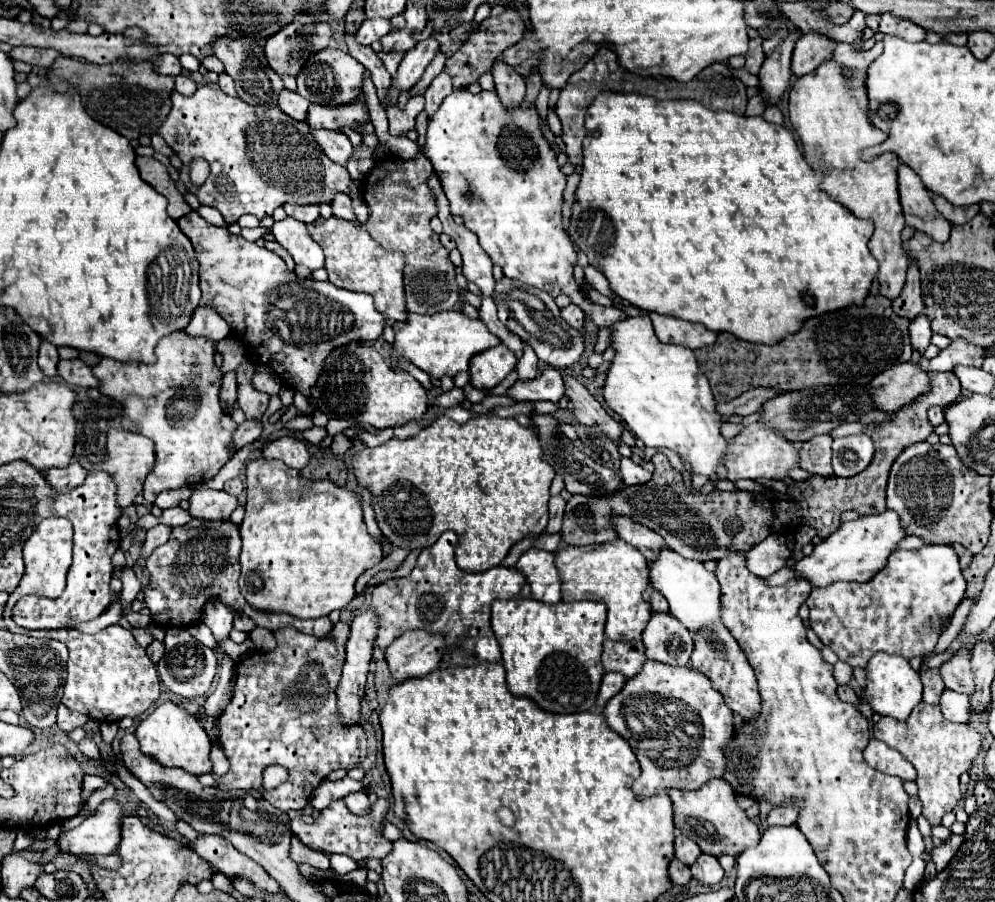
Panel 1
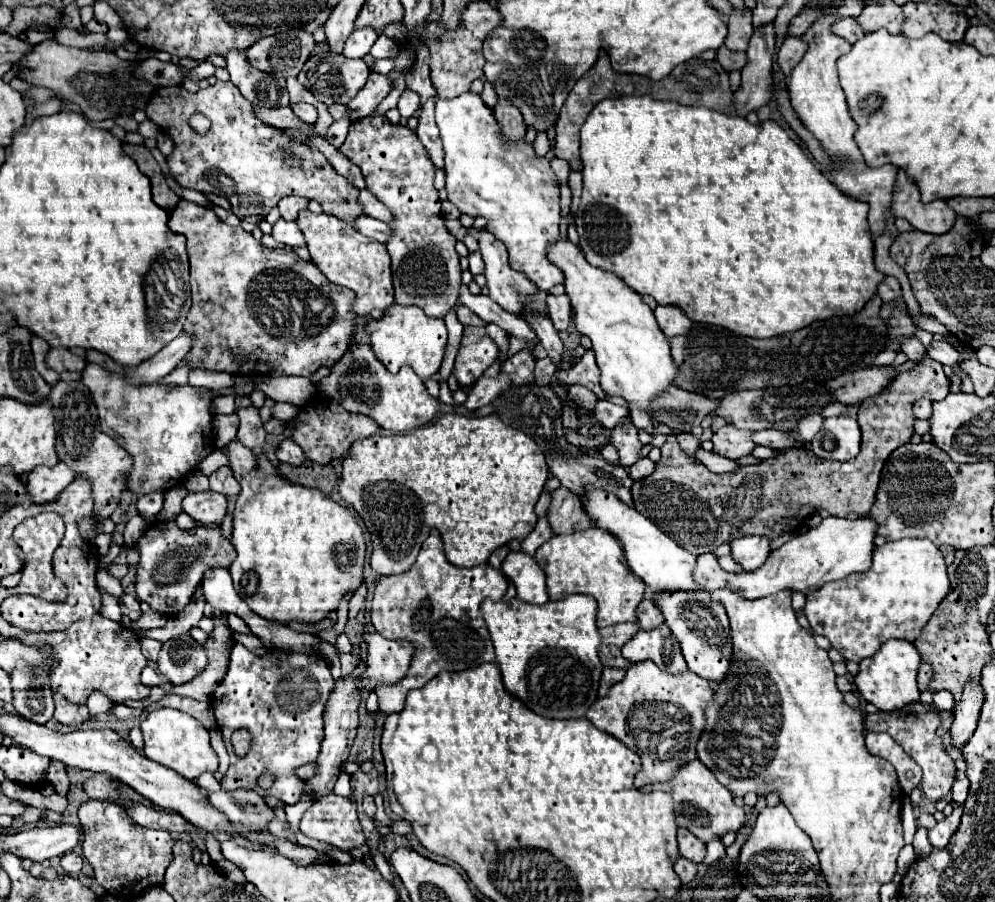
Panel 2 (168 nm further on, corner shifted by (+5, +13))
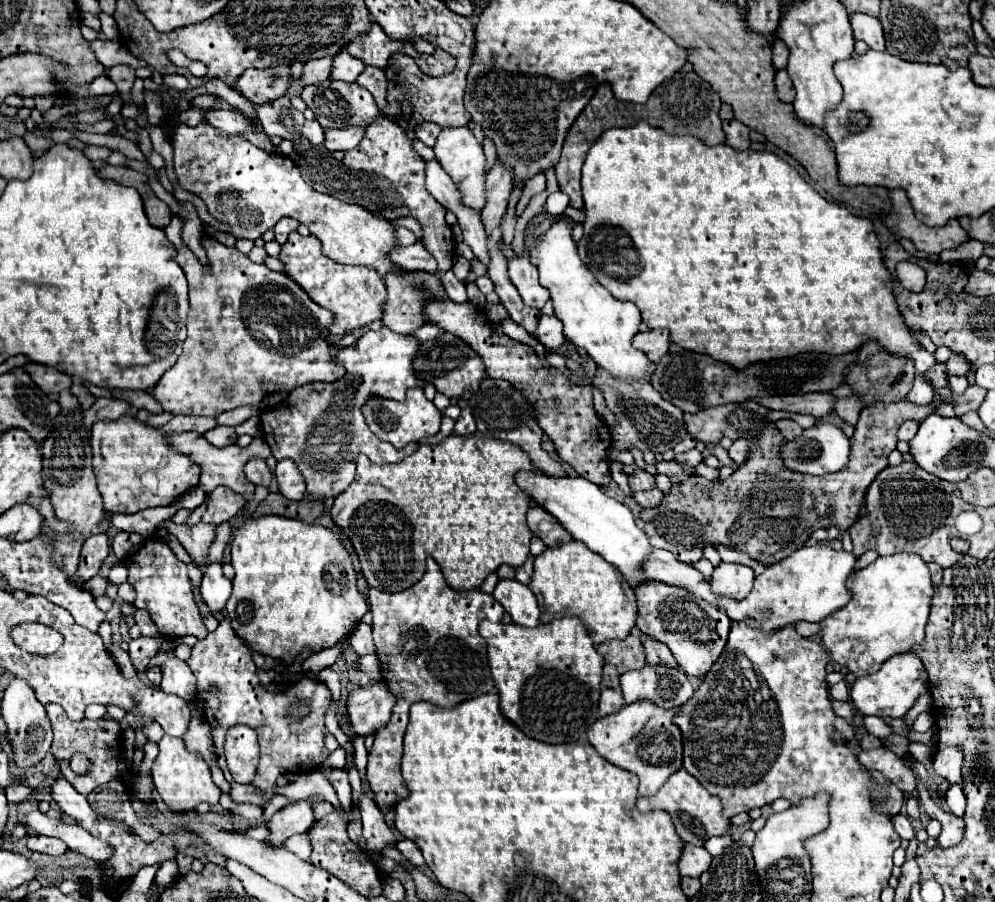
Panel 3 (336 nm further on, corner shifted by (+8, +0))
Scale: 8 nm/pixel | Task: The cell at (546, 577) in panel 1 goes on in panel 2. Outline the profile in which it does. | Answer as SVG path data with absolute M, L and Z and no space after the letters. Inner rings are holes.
M521 551L509 553L501 567L503 575L515 585L517 597L525 603L541 605L549 601L547 587L545 587L545 573L535 563L531 555L525 555Z

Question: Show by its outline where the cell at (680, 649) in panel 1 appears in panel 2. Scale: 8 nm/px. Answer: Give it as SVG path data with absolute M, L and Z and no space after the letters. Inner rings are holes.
M661 625L657 629L639 631L625 647L623 657L635 665L641 661L653 661L659 669L665 669L667 673L683 673L687 671L683 653L679 649L679 641L673 637L667 625Z

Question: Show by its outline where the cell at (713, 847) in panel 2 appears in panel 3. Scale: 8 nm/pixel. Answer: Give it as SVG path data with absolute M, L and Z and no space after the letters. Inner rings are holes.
M714 836L714 838L708 838L704 848L712 854L712 856L720 856L724 852L724 848L728 848L732 844L732 838L730 836Z

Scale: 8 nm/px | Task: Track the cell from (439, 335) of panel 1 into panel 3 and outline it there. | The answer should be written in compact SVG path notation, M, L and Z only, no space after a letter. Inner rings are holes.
M382 326L380 330L368 330L356 340L356 344L342 348L336 354L334 360L342 362L342 366L346 368L346 374L342 380L336 380L330 384L300 386L298 390L292 390L284 402L270 406L262 414L262 436L270 444L274 458L276 460L292 458L296 462L298 470L302 472L302 476L306 480L308 494L312 498L336 498L342 490L346 490L346 486L354 480L354 470L356 470L354 460L358 454L366 454L372 462L384 464L384 462L404 460L406 456L410 456L414 452L414 446L410 450L406 450L406 448L398 450L398 448L382 442L378 436L374 436L374 432L368 430L360 408L362 408L362 402L366 402L366 398L370 394L378 394L378 396L394 398L394 400L404 400L408 388L420 386L422 380L418 378L418 372L412 366L418 350L420 350L420 340L416 336L396 334L386 326Z

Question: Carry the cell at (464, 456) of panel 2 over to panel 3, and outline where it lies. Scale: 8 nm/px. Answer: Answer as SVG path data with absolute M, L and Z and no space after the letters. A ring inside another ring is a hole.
M450 434L446 442L420 444L414 454L396 464L374 464L368 456L360 454L356 458L356 478L334 498L330 514L354 544L368 586L384 592L406 590L422 578L426 558L432 556L450 588L472 590L480 588L484 578L498 570L500 564L518 568L530 556L532 532L526 524L526 512L532 498L514 480L514 474L520 470L534 470L528 454L520 446L478 434Z

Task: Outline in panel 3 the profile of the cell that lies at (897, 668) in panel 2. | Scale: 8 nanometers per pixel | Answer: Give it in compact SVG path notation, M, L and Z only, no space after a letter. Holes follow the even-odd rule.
M914 652L898 654L888 658L878 672L870 676L862 676L852 684L850 698L856 710L864 716L878 716L878 718L904 718L906 712L912 708L916 698L928 688L927 673L920 658Z

